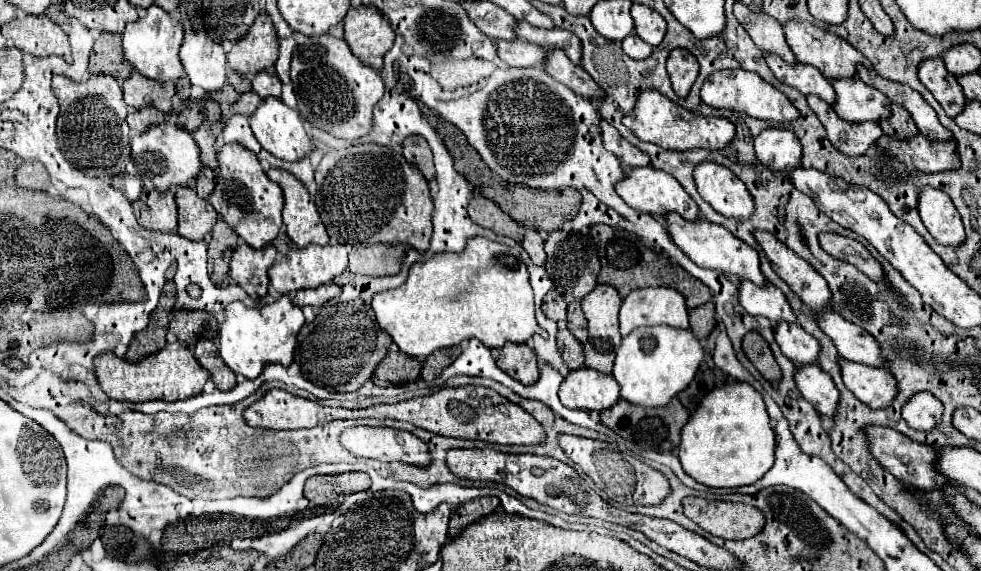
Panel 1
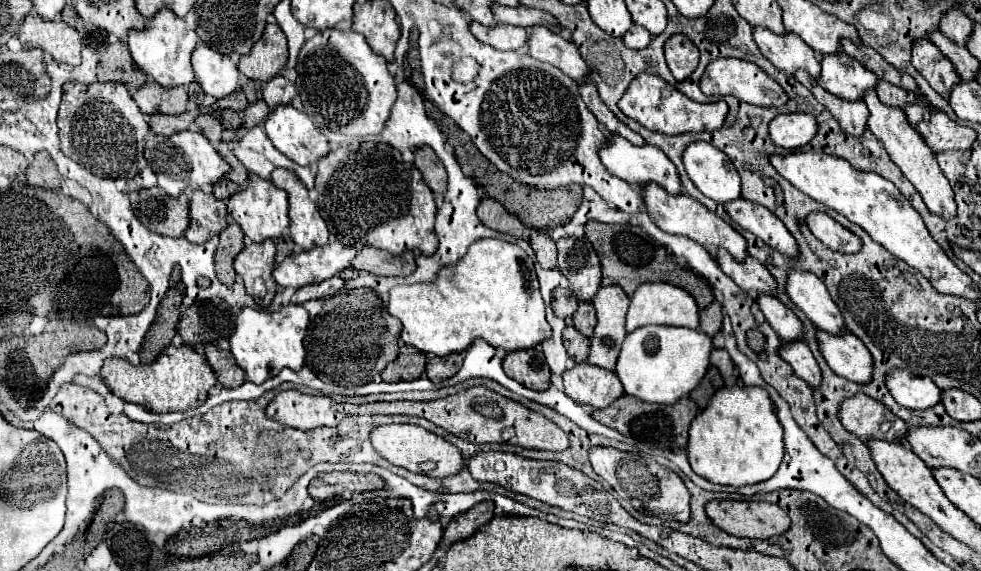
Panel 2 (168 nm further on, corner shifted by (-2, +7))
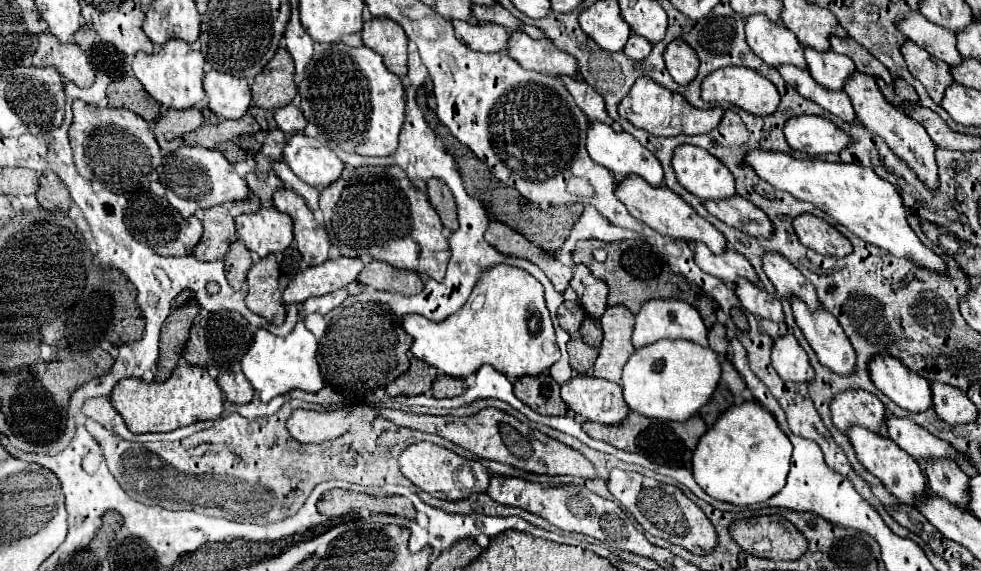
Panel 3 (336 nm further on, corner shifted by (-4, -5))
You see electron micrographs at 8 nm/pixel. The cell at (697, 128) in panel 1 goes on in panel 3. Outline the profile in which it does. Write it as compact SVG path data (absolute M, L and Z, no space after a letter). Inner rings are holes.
M638 78L634 86L630 88L628 96L622 98L618 104L618 114L632 122L636 128L642 128L654 136L678 136L678 134L706 134L714 130L724 110L722 108L710 108L710 110L698 110L686 102L684 96L670 92L668 88L662 88L652 78Z

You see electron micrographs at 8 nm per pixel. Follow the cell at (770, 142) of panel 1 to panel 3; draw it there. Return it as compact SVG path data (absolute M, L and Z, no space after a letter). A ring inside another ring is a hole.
M794 116L784 126L788 144L808 156L840 152L852 144L852 138L822 116Z

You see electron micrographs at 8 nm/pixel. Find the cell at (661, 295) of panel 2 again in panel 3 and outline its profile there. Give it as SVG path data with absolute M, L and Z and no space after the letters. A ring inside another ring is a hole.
M650 300L642 306L642 310L636 316L632 342L634 342L634 348L642 348L660 338L684 338L684 340L696 342L700 346L708 346L706 334L708 334L708 330L704 326L700 314L690 304L686 304L682 300Z

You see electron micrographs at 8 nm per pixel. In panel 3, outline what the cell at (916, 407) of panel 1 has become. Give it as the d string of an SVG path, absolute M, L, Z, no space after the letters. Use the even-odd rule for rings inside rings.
M874 354L868 360L868 372L876 388L904 410L924 412L932 406L928 380L916 372L910 372L898 358L890 354Z

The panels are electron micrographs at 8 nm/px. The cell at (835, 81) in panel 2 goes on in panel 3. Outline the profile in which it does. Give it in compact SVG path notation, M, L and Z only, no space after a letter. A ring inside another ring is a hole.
M806 46L804 50L806 50L804 58L808 64L808 72L820 86L828 90L842 90L844 80L856 70L854 62L848 56L836 54L834 50L818 52L810 46Z

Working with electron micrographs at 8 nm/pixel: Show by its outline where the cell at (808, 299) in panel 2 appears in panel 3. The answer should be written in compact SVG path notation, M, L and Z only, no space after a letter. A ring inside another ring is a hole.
M766 252L762 256L762 266L780 296L786 296L786 298L800 296L808 304L808 308L812 308L812 310L820 308L820 300L818 300L812 284L808 280L804 280L800 270L796 266L792 266L792 262L786 260L782 254Z

